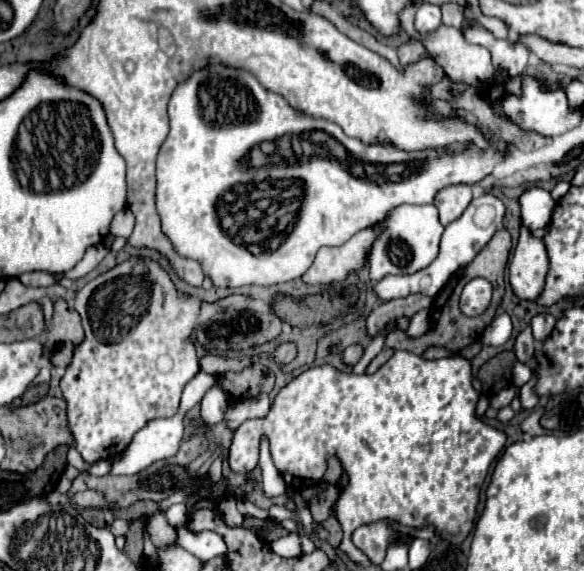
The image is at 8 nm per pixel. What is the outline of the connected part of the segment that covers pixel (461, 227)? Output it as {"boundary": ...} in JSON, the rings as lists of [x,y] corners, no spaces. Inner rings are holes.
{"boundary":[[[483,194],[479,198],[473,198],[467,210],[461,214],[461,218],[457,218],[445,228],[439,246],[439,256],[435,258],[435,262],[431,262],[431,266],[407,276],[385,276],[391,278],[393,292],[421,292],[431,298],[437,296],[443,290],[443,286],[449,282],[449,278],[459,270],[463,270],[471,262],[471,258],[475,258],[475,254],[491,240],[495,230],[501,228],[503,218],[505,218],[505,204],[497,196]]]}

